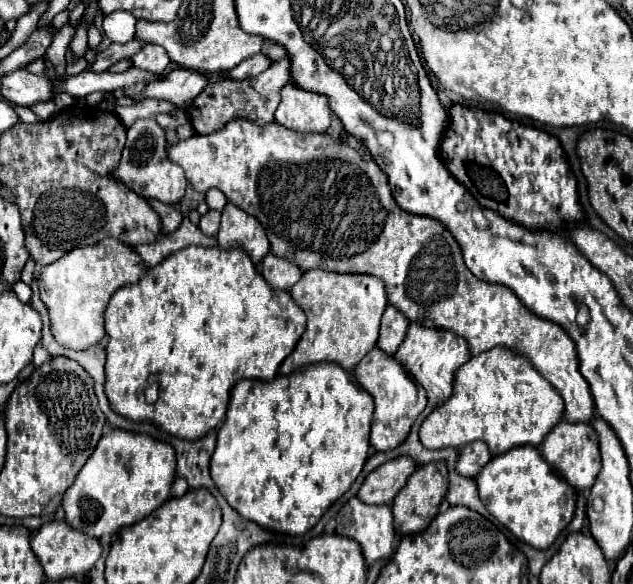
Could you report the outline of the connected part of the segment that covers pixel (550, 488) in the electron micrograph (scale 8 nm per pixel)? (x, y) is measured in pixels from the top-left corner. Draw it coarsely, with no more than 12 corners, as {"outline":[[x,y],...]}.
{"outline":[[527,444],[475,476],[515,538],[551,546],[577,492]]}

